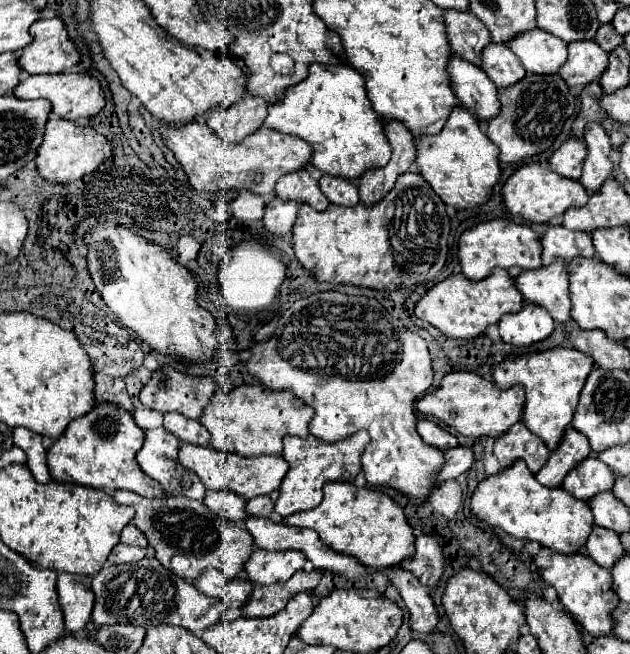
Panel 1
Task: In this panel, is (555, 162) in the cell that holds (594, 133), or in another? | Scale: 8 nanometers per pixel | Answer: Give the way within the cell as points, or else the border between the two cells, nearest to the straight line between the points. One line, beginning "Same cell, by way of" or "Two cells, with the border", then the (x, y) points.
Two cells, with the border (580, 180), (582, 163), (585, 161), (587, 155), (586, 144), (582, 139)

